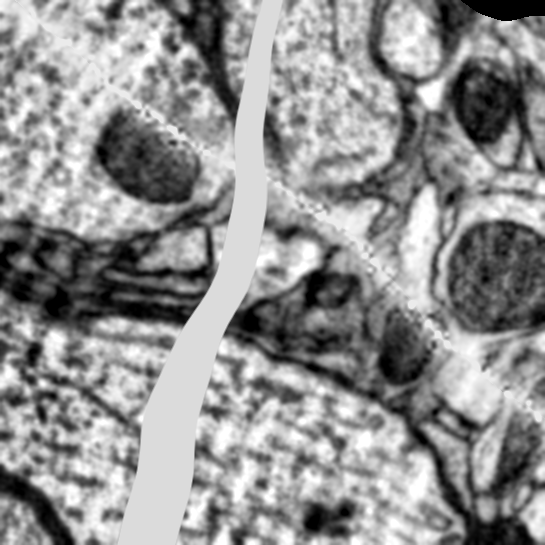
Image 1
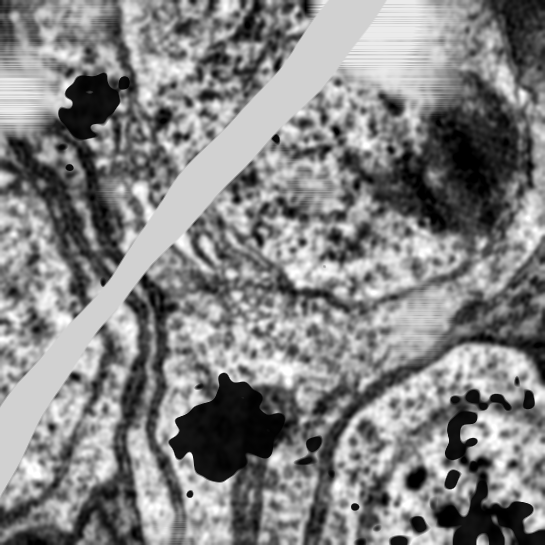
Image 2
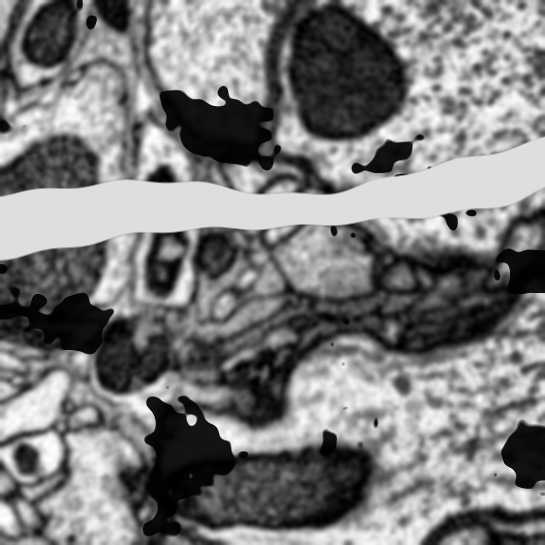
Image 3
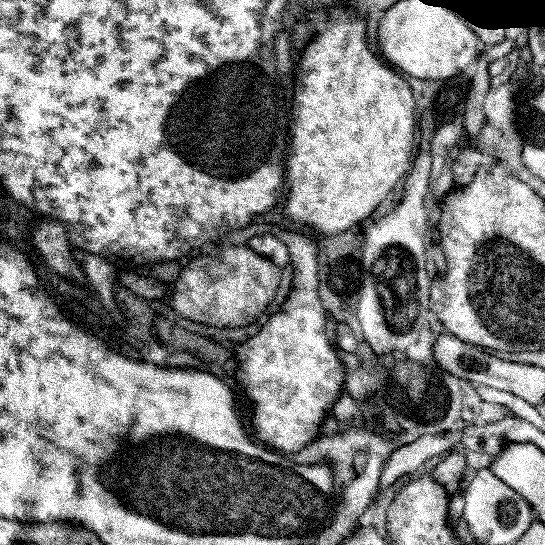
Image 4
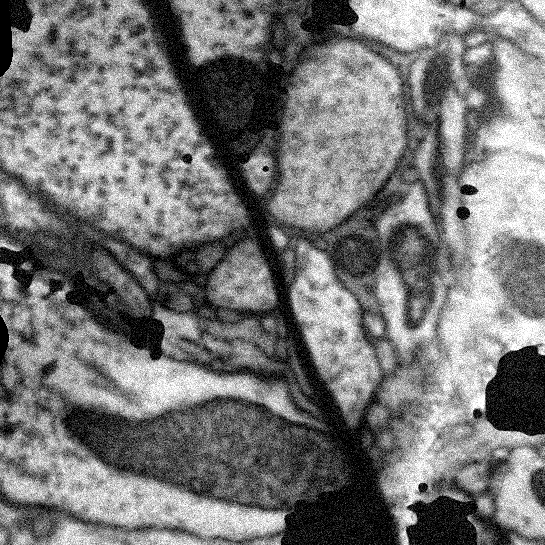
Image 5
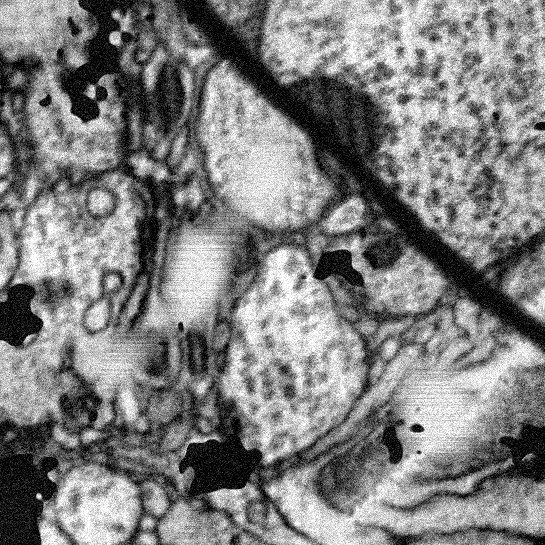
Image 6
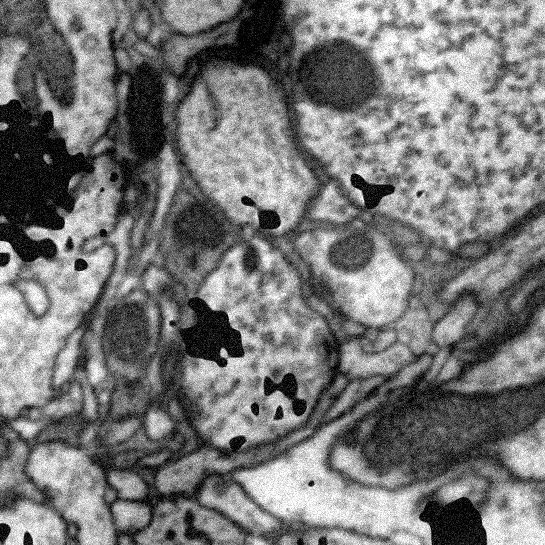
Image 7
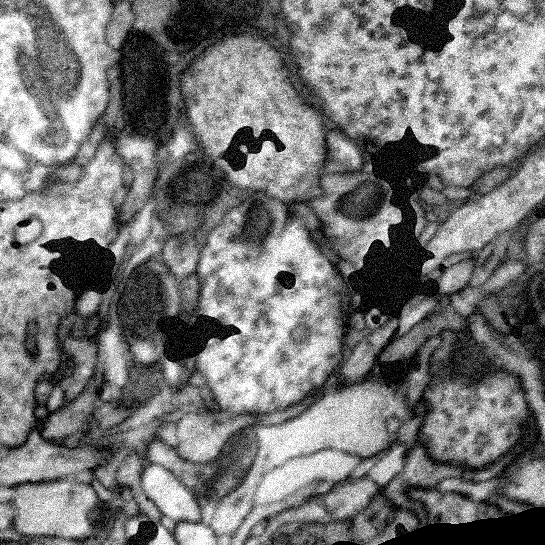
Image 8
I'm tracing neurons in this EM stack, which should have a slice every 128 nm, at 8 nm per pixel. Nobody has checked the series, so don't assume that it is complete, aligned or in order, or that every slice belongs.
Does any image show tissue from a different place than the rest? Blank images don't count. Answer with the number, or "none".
2

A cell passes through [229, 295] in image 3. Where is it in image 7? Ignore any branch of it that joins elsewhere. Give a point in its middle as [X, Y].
[187, 319]

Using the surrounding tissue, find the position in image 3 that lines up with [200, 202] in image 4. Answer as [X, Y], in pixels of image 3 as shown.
[362, 154]

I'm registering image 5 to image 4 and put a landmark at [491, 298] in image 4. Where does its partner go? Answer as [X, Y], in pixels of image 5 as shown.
[505, 272]

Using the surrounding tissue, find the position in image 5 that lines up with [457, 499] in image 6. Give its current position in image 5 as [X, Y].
[228, 516]

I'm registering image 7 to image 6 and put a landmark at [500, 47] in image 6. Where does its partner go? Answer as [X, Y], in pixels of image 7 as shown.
[515, 17]

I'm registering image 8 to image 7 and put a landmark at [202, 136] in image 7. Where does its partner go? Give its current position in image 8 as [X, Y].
[198, 92]

